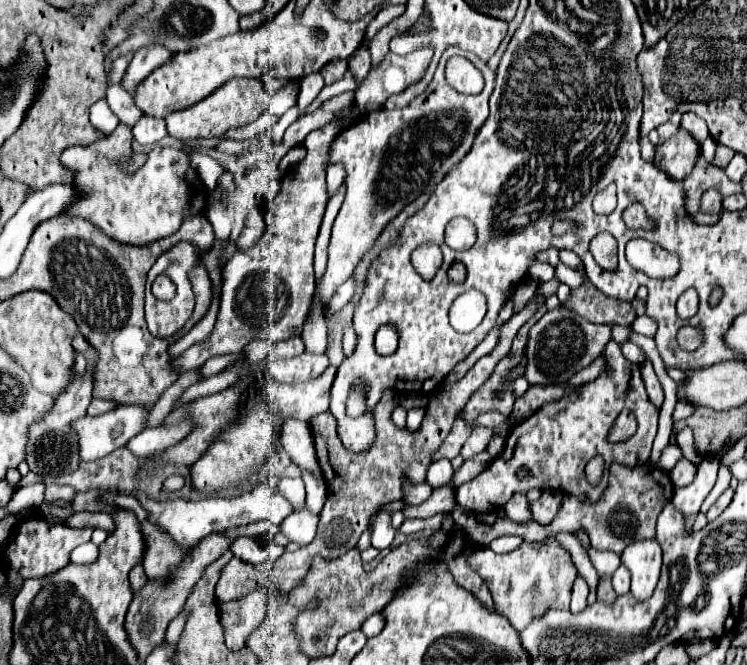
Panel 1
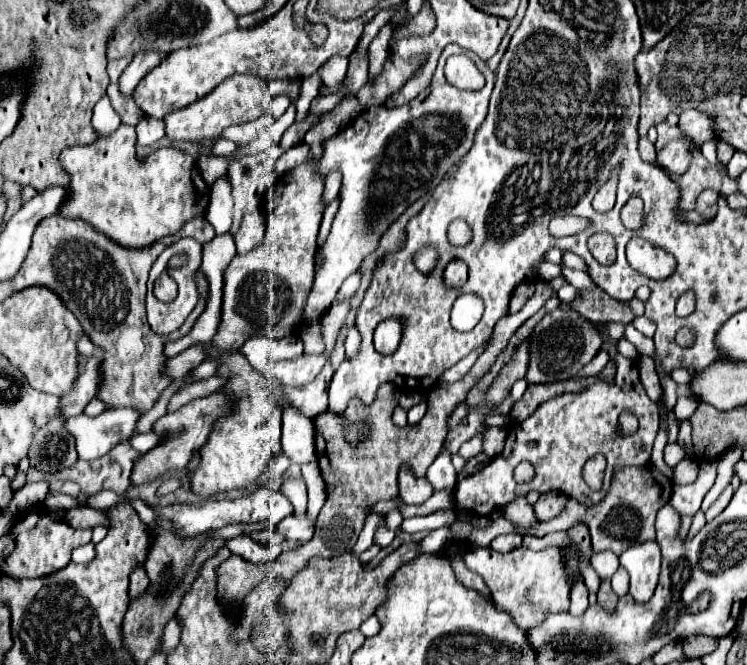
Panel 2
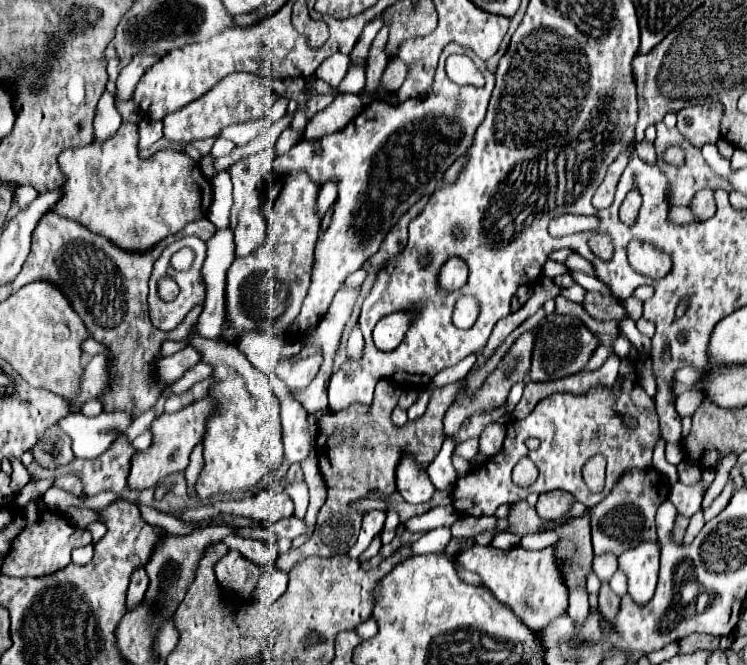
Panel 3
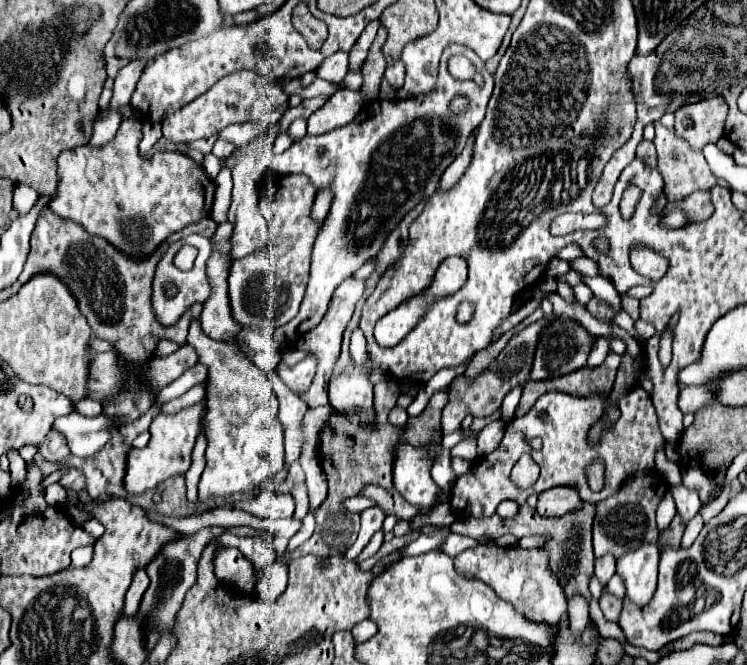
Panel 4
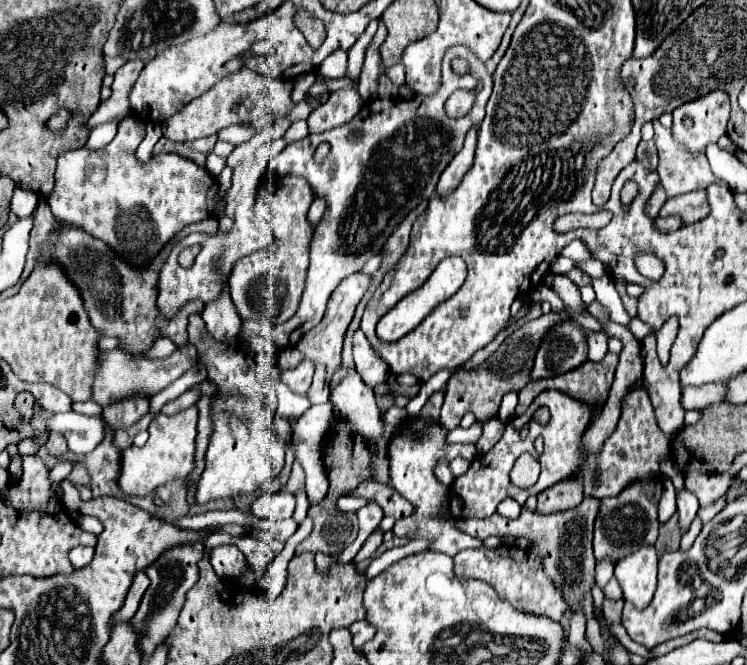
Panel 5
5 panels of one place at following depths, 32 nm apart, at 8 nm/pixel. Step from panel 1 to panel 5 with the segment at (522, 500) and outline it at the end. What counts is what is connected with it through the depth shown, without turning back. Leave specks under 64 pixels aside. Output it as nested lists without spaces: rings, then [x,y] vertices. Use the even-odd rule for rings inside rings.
[[[584,498],[578,508],[572,508],[568,512],[542,516],[538,512],[530,512],[522,506],[522,512],[516,519],[502,518],[497,512],[489,518],[460,518],[456,526],[462,532],[468,532],[470,536],[476,536],[480,540],[486,540],[488,536],[514,536],[514,538],[530,538],[532,550],[536,550],[544,558],[544,568],[552,576],[554,584],[560,586],[560,592],[564,594],[564,600],[572,606],[576,598],[584,602],[584,610],[588,610],[588,618],[592,618],[592,582],[594,582],[594,554],[592,554],[592,528],[598,514],[596,498]]]

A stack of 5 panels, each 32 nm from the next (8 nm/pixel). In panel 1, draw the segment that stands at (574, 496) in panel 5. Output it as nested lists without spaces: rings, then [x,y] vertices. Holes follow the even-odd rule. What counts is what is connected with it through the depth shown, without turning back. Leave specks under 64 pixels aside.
[[[544,492],[540,496],[540,500],[536,502],[530,502],[530,512],[532,512],[532,520],[546,526],[554,520],[558,508],[560,508],[560,502],[562,502],[562,494],[558,492]]]

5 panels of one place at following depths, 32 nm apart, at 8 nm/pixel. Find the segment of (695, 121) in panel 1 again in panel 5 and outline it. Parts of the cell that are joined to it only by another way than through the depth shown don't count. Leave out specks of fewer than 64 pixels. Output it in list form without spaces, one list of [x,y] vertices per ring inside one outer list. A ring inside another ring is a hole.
[[[722,90],[710,92],[674,110],[672,134],[678,142],[686,144],[690,152],[704,152],[710,142],[718,142],[718,138],[726,134],[728,114],[728,96]]]

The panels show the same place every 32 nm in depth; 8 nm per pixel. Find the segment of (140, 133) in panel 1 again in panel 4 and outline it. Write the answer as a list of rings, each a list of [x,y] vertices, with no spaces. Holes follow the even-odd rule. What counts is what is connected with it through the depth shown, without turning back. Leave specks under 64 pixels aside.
[[[146,120],[142,122],[142,140],[140,140],[140,154],[148,152],[156,140],[162,138],[162,124],[160,122],[152,122],[152,120]]]

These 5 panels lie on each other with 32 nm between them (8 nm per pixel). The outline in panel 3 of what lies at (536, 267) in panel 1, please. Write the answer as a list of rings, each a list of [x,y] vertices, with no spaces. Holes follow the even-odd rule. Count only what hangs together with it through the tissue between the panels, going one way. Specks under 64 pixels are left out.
[[[548,260],[548,262],[542,266],[542,274],[544,274],[546,278],[556,278],[556,276],[560,276],[560,274],[566,274],[566,266],[560,264],[560,262]]]

